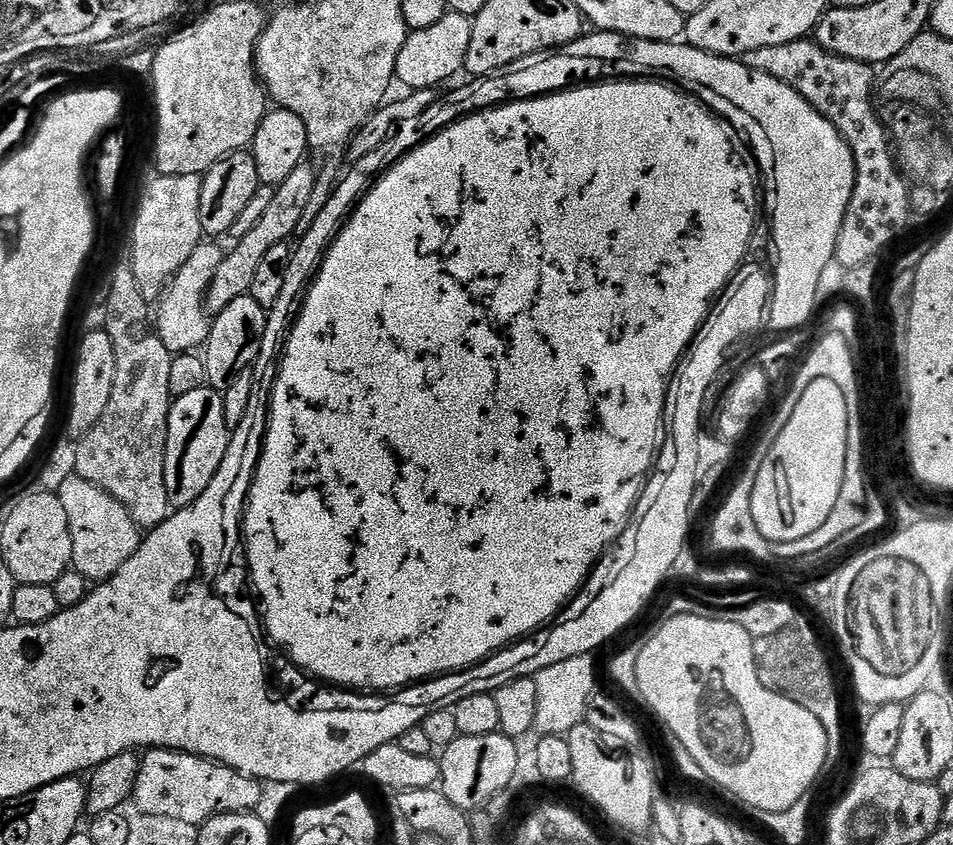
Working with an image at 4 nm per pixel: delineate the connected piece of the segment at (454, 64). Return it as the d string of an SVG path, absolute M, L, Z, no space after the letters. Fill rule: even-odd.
M454 11L447 12L434 26L426 26L426 30L409 31L406 42L402 46L402 54L398 54L396 63L396 80L405 84L405 89L422 88L439 89L440 84L452 80L464 72L466 50L470 50L472 37L472 20Z

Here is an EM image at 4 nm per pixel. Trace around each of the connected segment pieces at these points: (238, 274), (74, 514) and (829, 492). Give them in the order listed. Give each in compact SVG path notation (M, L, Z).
M305 162L294 166L294 171L286 177L286 182L275 185L274 198L270 201L269 208L262 214L261 220L250 229L250 234L246 234L246 238L237 240L231 245L232 252L231 248L225 251L222 266L218 266L218 272L214 274L214 280L208 287L206 307L209 313L215 314L226 310L226 306L230 306L234 298L249 295L252 291L254 274L262 263L262 257L273 246L291 241L297 235L298 229L304 224L306 206L310 206L310 198L314 198L314 186L318 182L318 176L310 164Z
M73 474L58 484L58 495L62 506L66 509L66 522L70 522L70 542L72 543L72 568L83 574L90 582L111 580L114 573L127 562L138 550L142 539L142 529L134 522L134 518L106 490L94 486L94 482L86 482L86 478Z
M818 378L810 382L810 386L800 389L798 406L794 406L790 422L786 422L782 434L778 434L778 442L770 446L770 454L766 454L761 462L754 482L754 522L773 545L798 542L806 538L806 534L814 534L814 530L818 530L818 526L830 518L830 510L834 510L838 502L838 490L842 490L844 481L847 425L846 394L842 394L842 389L835 382L830 382L830 378Z

